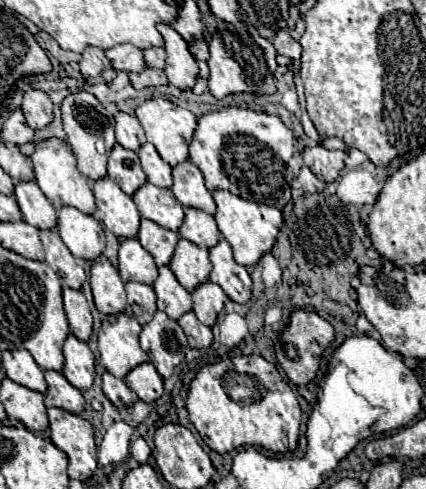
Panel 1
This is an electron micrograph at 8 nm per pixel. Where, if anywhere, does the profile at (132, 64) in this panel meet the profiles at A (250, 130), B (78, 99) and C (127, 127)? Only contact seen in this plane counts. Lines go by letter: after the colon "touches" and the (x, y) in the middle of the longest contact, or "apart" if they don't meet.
A: apart
B: apart
C: apart

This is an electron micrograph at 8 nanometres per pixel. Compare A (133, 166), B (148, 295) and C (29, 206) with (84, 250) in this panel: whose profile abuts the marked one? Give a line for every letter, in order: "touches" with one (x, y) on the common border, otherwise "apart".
A: apart
B: apart
C: touches (57, 218)

